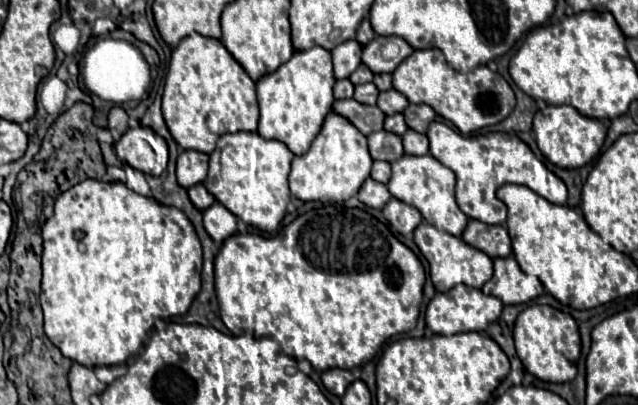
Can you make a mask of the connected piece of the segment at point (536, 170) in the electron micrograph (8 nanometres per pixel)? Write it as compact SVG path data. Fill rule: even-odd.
M431 122L427 130L429 138L429 152L435 160L439 160L443 166L453 170L457 176L457 204L459 208L473 220L485 222L485 224L503 224L505 222L505 204L497 200L495 192L503 184L521 184L529 186L533 192L543 196L545 200L553 204L565 204L567 202L567 188L565 184L547 170L547 166L535 158L535 154L529 150L525 142L521 142L517 136L505 134L505 132L489 132L481 136L463 136L451 126L443 122Z

